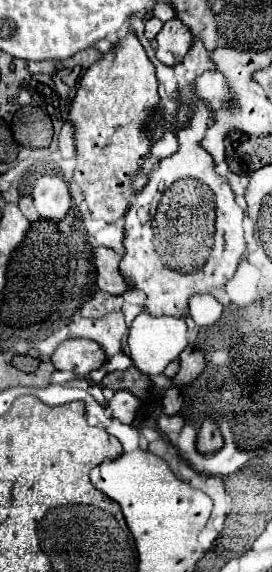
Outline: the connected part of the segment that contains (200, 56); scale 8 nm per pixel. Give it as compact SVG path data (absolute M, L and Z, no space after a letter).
M193 36L193 46L191 46L189 54L183 58L183 66L186 68L185 82L187 85L192 84L199 73L213 69L214 63L210 58L211 54L205 48L203 40L199 36Z

